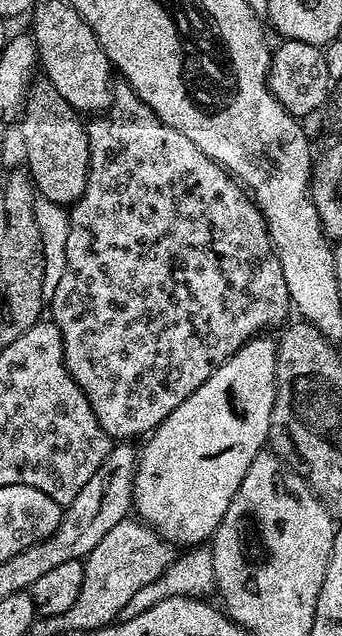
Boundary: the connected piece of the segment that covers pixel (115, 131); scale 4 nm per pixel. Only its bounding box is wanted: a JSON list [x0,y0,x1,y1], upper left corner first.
[49,85,291,441]

